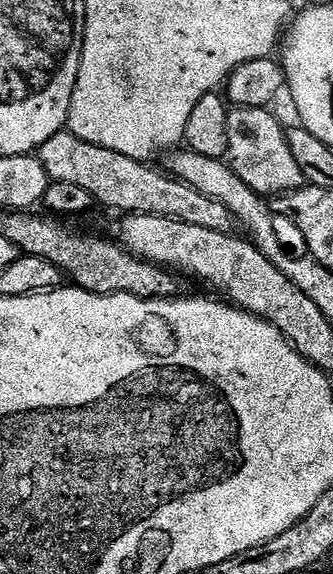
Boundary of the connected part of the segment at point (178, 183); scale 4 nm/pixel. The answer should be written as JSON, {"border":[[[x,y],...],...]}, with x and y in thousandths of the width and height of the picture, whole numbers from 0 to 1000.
{"border":[[[204,226],[171,230],[108,267],[159,317],[204,317],[243,324],[276,338],[297,357],[345,362],[354,373],[408,376],[502,376],[541,387],[565,387],[565,394],[613,394],[613,401],[649,401],[661,408],[694,408],[706,402],[709,385],[697,366],[673,359],[673,352],[649,352],[649,345],[625,345],[625,338],[601,338],[577,324],[565,324],[535,308],[471,300],[447,284],[372,275],[372,268],[348,268],[336,261],[312,261],[312,254],[276,254],[276,247],[252,247],[228,240]]]}

